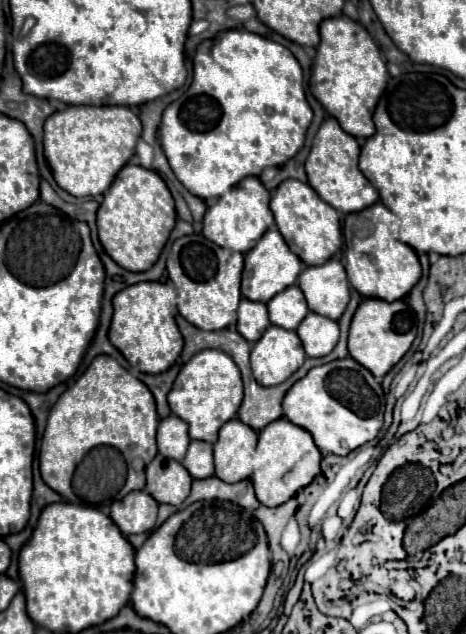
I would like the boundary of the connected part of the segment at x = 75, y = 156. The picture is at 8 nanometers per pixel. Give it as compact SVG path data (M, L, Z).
M68 106L44 124L44 154L60 188L72 196L104 194L118 170L132 158L142 124L126 106Z

